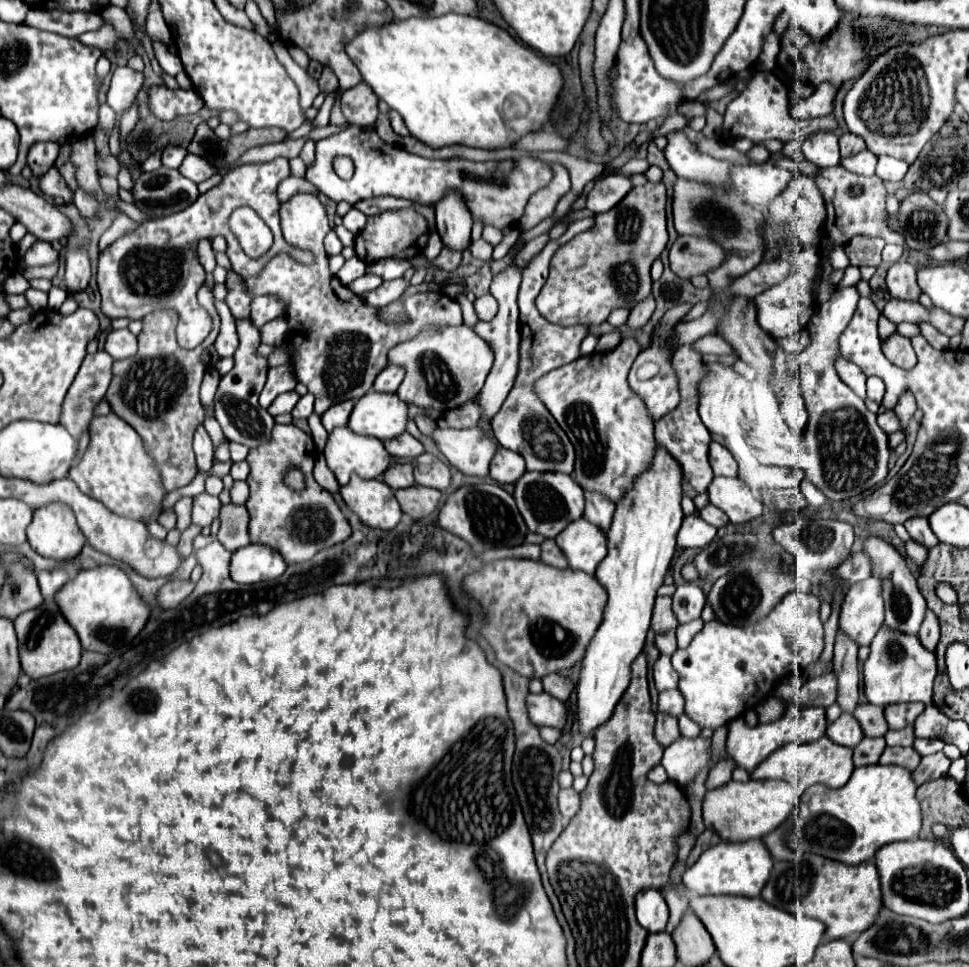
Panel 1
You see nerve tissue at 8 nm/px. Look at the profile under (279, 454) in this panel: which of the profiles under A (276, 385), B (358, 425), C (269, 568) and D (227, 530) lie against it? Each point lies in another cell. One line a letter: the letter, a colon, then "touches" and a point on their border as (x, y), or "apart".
A: apart
B: apart
C: touches (272, 549)
D: touches (248, 523)

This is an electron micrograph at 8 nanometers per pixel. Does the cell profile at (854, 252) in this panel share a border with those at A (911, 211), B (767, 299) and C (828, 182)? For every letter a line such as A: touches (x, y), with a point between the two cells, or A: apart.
A: apart
B: apart
C: touches (866, 235)

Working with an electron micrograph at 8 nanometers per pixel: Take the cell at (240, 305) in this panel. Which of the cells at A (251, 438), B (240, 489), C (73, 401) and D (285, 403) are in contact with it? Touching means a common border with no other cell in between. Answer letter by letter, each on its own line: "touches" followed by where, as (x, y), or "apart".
A: touches (243, 319)
B: apart
C: apart
D: apart

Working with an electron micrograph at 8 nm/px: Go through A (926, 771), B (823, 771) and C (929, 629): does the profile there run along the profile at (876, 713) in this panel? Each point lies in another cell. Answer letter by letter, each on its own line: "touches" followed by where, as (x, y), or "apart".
A: apart
B: apart
C: apart

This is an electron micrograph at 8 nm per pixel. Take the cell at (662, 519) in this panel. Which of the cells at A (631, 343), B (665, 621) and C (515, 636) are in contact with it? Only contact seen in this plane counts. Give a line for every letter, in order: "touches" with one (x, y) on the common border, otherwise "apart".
A: touches (638, 474)
B: touches (651, 610)
C: touches (602, 614)

